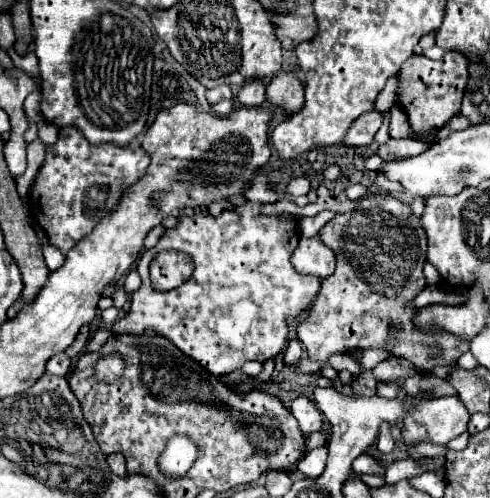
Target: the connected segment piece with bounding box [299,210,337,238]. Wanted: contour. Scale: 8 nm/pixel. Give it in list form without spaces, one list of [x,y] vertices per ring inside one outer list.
[[[323,210],[323,212],[319,212],[317,216],[301,218],[301,220],[299,220],[299,234],[301,234],[301,236],[307,236],[307,238],[317,236],[317,232],[321,230],[321,226],[327,224],[327,222],[329,222],[331,218],[335,218],[335,216],[337,216],[337,212]]]

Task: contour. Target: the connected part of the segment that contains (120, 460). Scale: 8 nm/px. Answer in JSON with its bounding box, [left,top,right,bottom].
[107,454,127,476]

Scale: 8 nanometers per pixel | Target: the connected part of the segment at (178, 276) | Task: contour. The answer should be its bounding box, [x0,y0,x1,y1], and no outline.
[151,250,195,290]

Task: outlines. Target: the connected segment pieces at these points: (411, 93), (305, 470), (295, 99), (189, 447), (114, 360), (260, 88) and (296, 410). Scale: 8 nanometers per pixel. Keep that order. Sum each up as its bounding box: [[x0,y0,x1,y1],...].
[[397,52,471,136],[298,446,328,478],[267,72,303,116],[159,436,195,478],[95,352,125,384],[237,82,265,106],[291,396,323,434]]

